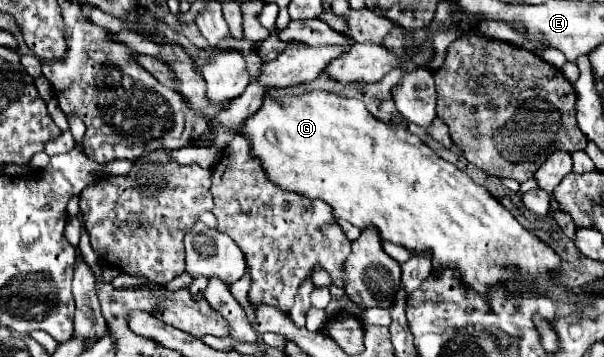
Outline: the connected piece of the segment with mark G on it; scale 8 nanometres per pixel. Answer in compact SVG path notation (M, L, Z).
M308 91L304 95L284 95L278 99L266 95L262 107L250 115L236 133L250 141L252 155L262 163L274 185L308 199L326 201L336 219L346 219L360 229L376 225L384 241L398 243L414 253L426 249L432 251L434 271L456 267L462 273L462 283L472 285L476 291L494 287L508 277L522 275L524 279L534 281L540 293L550 293L558 301L558 317L582 311L584 305L570 303L568 289L552 281L552 269L558 267L560 259L550 247L540 243L530 231L522 229L510 211L506 211L506 207L482 185L474 183L464 171L438 157L406 127L388 125L376 119L360 99L348 99L328 91Z

